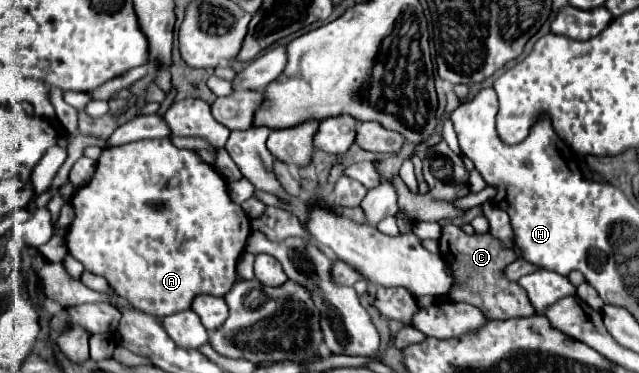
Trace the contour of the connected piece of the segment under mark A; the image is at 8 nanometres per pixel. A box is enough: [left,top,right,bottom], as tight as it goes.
[66,138,252,318]

